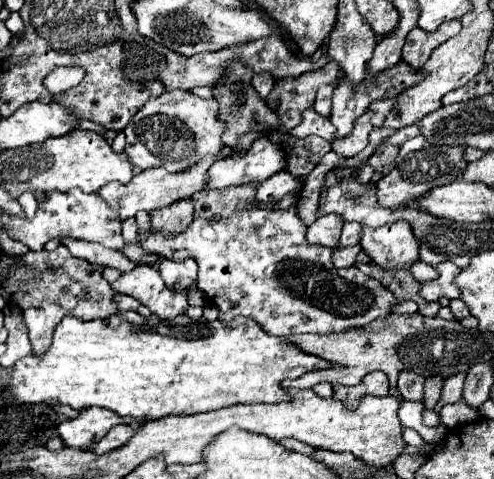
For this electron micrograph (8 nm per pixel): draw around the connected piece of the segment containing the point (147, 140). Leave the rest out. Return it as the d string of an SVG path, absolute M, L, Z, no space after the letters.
M174 89L148 99L146 105L140 107L130 119L124 133L126 153L136 167L164 167L166 171L176 173L192 167L200 157L216 155L222 149L220 135L224 133L224 123L218 119L216 99L202 99L192 91Z

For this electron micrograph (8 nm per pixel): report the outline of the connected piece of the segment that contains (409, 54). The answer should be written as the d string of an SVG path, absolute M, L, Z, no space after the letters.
M446 21L442 23L436 31L422 31L420 27L414 27L408 35L406 35L406 43L402 47L402 59L406 63L410 63L410 67L418 69L422 67L422 63L428 61L430 53L444 41L448 41L450 37L454 37L460 31L462 23L460 21Z

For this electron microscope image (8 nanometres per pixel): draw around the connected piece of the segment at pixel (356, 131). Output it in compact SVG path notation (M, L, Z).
M370 111L360 115L358 121L354 123L354 129L352 129L350 135L332 141L332 151L338 153L340 157L354 157L354 155L358 155L368 145L368 135L372 131L370 119L372 119Z

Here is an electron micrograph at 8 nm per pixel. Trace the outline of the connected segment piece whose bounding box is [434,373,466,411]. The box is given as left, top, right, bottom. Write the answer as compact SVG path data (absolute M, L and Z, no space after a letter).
M464 373L462 375L452 375L452 377L448 377L446 379L446 383L444 383L444 387L442 387L442 395L440 395L440 399L438 399L438 403L436 403L436 411L440 411L444 405L448 405L448 403L458 403L460 399L462 399L462 385L464 385Z

